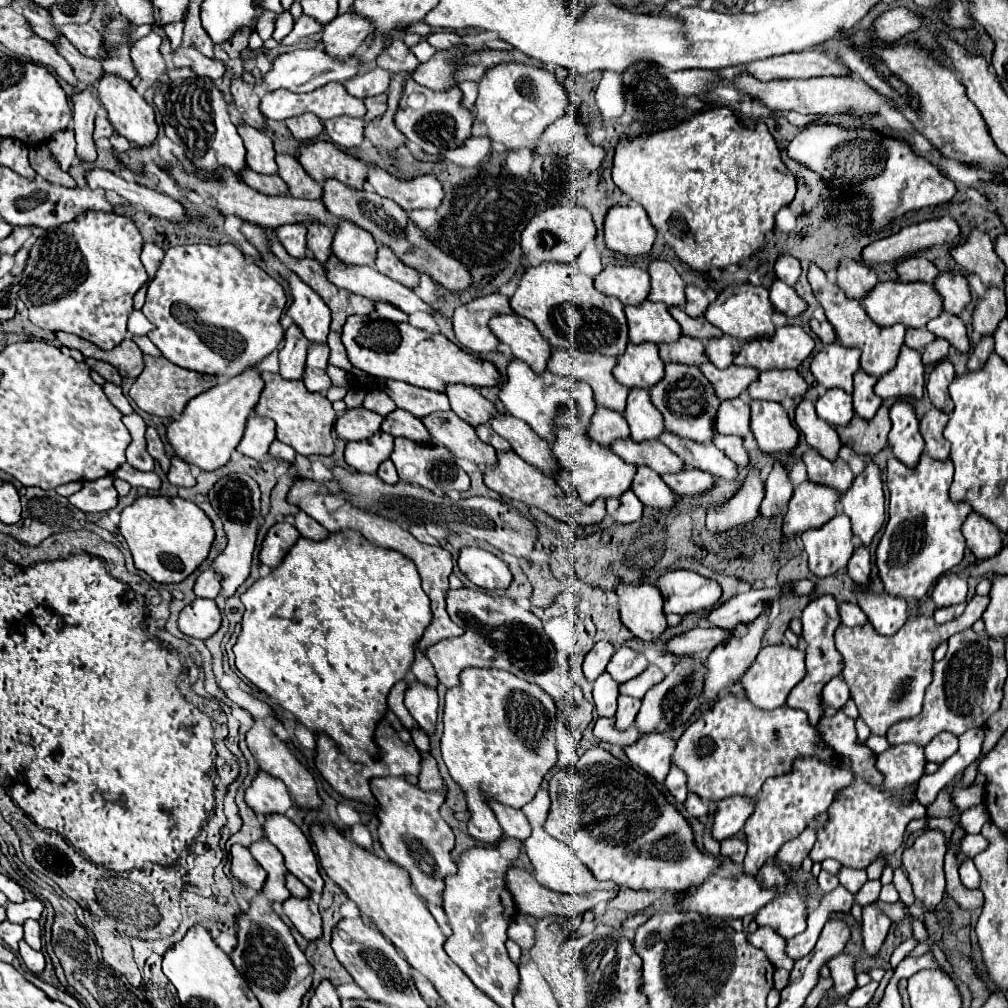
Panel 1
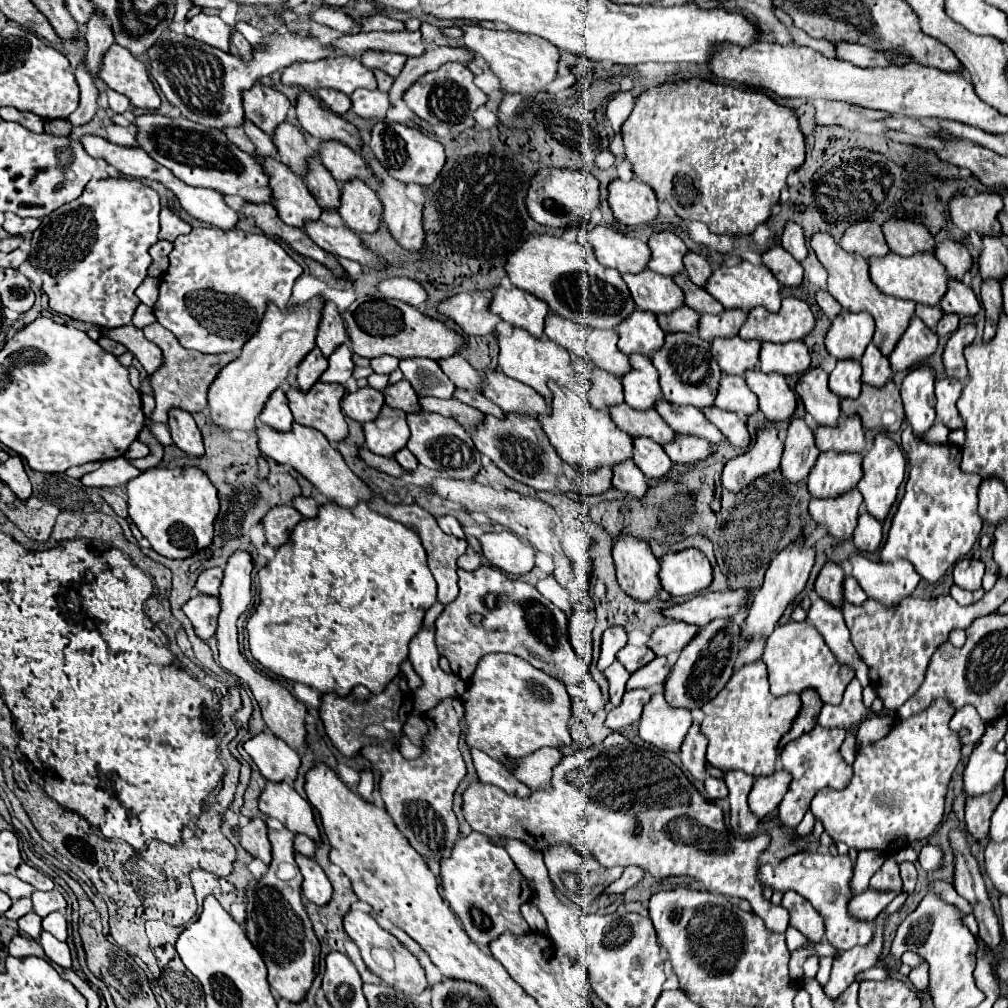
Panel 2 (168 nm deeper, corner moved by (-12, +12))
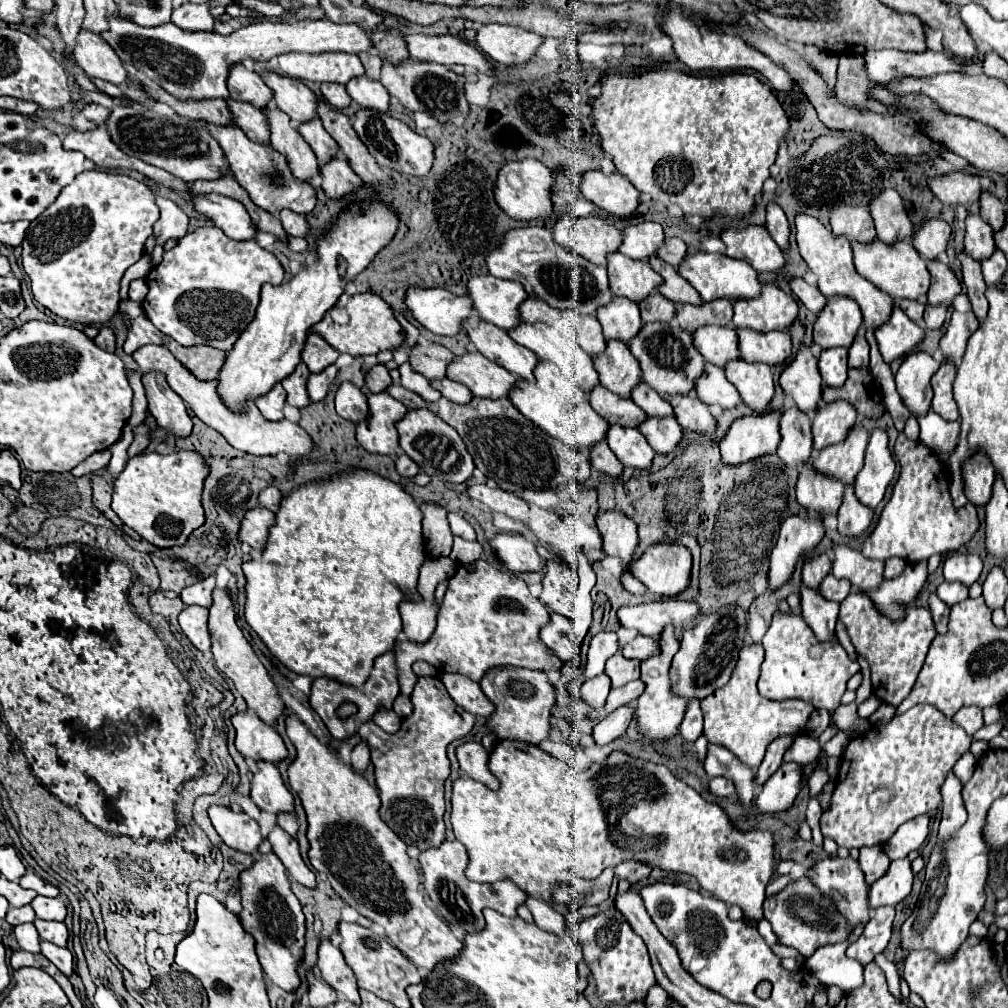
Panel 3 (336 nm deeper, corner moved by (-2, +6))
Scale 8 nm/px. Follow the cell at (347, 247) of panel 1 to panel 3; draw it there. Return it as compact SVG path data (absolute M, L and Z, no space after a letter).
M334 158L320 168L320 174L324 180L322 190L330 200L342 200L356 188L362 188L362 180L352 172L350 164L344 158Z

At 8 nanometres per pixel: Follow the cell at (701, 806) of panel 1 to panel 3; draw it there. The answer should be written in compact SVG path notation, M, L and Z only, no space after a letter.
M712 778L712 780L708 782L708 788L710 788L710 794L720 796L720 798L730 796L730 794L734 792L734 786L732 786L730 780L726 780L726 778Z

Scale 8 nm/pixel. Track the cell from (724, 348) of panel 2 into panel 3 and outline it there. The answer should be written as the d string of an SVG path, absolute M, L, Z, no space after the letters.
M732 326L726 328L700 328L694 336L694 346L708 364L724 368L728 362L740 358L738 334Z

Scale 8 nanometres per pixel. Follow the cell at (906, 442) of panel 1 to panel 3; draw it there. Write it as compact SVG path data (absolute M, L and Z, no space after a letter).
M918 352L908 354L896 374L898 394L914 418L924 416L930 410L932 402L930 378L938 368L940 362L936 362L930 354Z

